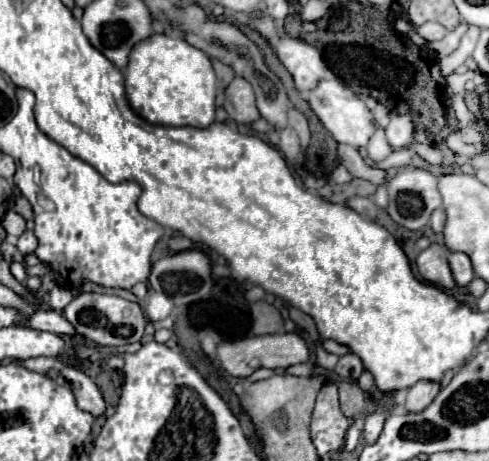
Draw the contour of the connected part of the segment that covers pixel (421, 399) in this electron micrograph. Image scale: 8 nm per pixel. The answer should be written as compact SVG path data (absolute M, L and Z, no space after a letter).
M421 380L417 384L413 384L407 392L407 400L405 400L405 410L409 412L421 412L423 408L427 408L433 398L437 396L437 392L441 390L439 382L427 382Z

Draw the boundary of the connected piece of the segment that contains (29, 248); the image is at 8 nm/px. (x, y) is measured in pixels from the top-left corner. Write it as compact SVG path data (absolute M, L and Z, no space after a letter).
M25 230L19 240L17 240L17 248L21 250L21 254L31 254L37 248L37 238L31 230Z

